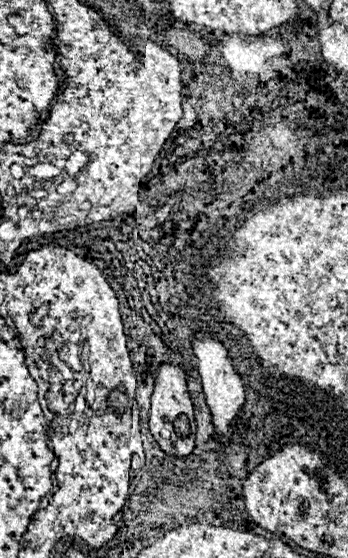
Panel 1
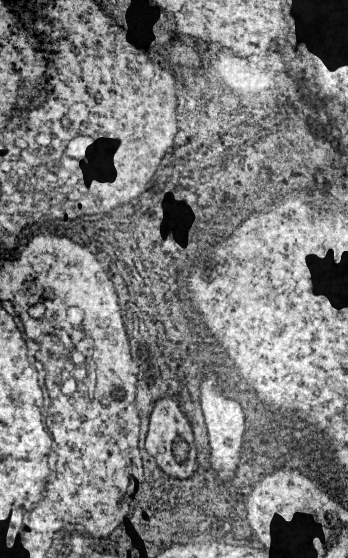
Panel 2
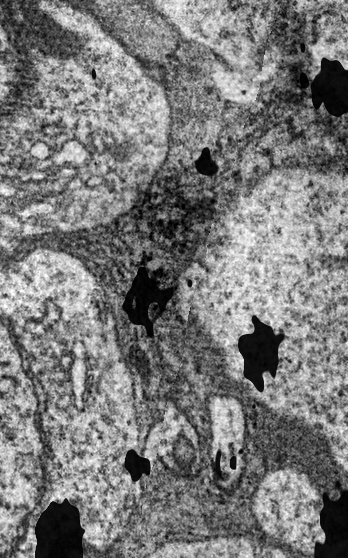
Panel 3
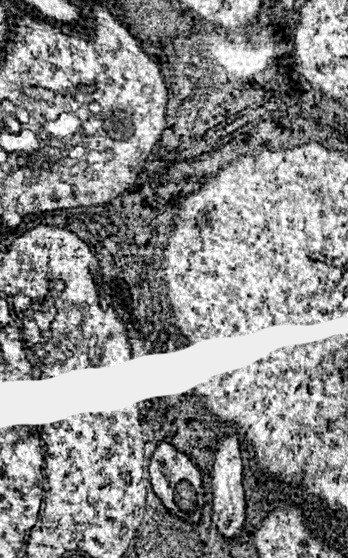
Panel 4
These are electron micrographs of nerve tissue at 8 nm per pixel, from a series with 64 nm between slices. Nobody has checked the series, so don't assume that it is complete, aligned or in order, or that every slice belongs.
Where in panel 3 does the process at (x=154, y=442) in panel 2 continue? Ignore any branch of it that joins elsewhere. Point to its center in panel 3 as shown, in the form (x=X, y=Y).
(x=169, y=422)

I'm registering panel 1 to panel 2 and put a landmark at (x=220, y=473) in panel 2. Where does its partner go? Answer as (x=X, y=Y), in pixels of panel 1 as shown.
(x=221, y=459)

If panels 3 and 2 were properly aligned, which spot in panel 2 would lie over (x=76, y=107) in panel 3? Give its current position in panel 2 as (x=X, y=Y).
(x=78, y=97)

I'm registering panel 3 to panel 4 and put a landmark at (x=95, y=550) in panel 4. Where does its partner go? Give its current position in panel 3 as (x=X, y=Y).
(x=91, y=538)

